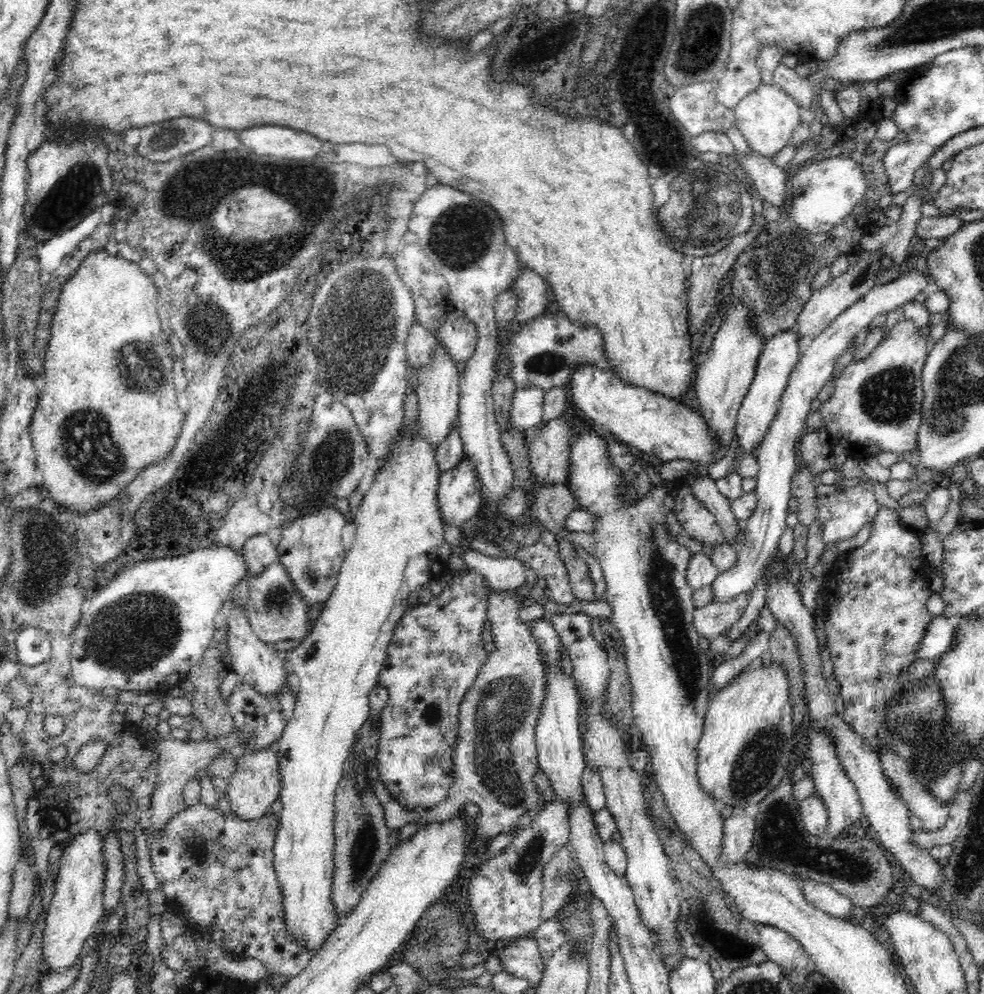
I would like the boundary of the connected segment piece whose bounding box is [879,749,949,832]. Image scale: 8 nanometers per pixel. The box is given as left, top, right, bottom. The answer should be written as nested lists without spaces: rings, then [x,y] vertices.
[[[882,749],[879,752],[879,759],[884,774],[896,786],[897,793],[903,798],[906,806],[910,808],[911,815],[921,820],[923,830],[934,832],[941,829],[944,823],[948,821],[948,804],[932,797],[926,791],[924,782],[920,782],[913,775],[909,764],[904,764],[904,760],[892,749],[889,751]]]

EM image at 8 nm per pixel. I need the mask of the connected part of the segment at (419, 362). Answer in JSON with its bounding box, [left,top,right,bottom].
[406,322,437,370]

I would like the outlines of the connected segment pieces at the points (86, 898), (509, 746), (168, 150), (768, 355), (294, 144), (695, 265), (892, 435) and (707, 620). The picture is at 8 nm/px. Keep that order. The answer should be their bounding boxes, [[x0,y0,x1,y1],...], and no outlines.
[[42,831,104,973],[438,588,546,840],[136,118,214,162],[735,327,800,454],[238,126,323,160],[688,217,766,342],[819,319,928,460],[694,592,750,640]]

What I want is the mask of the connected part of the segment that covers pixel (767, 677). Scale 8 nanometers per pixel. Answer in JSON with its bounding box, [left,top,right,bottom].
[697,657,796,808]

